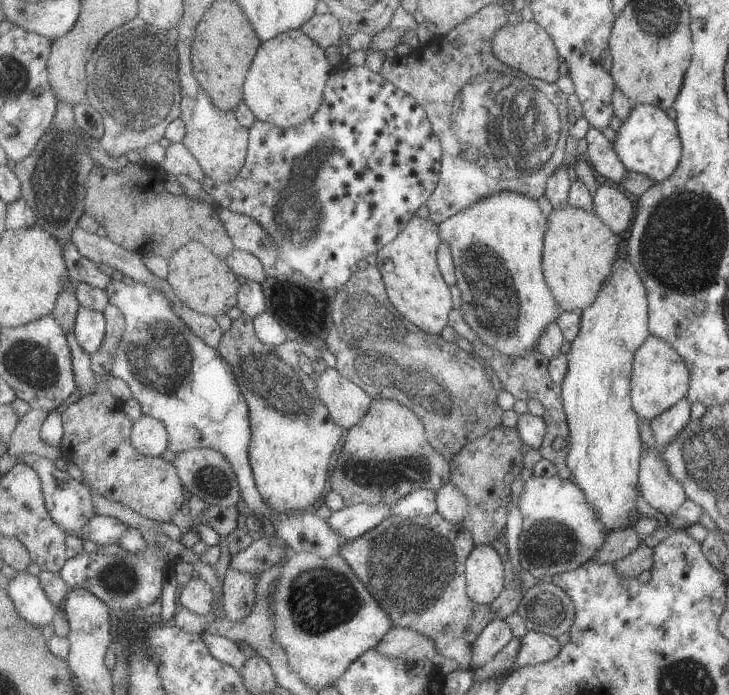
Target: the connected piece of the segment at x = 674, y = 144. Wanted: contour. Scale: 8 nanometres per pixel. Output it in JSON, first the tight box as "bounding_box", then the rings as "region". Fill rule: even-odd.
{"bounding_box":[612,103,681,183],"region":[[[647,103],[631,106],[629,114],[625,117],[625,120],[620,122],[618,130],[615,131],[614,140],[612,141],[613,150],[626,171],[645,175],[655,183],[661,182],[675,170],[680,159],[681,147],[676,122],[669,119],[665,111],[661,110],[658,106]]]}

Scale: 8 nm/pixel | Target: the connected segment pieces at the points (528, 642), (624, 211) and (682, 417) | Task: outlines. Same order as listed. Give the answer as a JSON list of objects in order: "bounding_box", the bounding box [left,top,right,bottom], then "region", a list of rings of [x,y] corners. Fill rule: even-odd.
[{"bounding_box":[516,631,561,667],"region":[[[528,631],[521,639],[522,645],[516,660],[517,667],[553,660],[560,652],[561,647],[554,636]]]},{"bounding_box":[592,181,633,234],"region":[[[600,181],[592,197],[592,206],[594,214],[600,217],[613,232],[619,234],[629,226],[633,206],[621,190]]]},{"bounding_box":[649,397,690,446],"region":[[[683,397],[659,416],[650,419],[649,426],[657,446],[663,446],[690,421],[690,402]]]}]

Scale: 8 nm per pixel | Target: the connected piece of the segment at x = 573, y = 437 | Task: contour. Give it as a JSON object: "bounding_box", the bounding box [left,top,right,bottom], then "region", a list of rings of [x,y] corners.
{"bounding_box":[561,256,649,532],"region":[[[616,256],[612,262],[611,274],[604,280],[596,299],[580,311],[578,335],[570,342],[566,355],[568,360],[564,382],[561,382],[561,404],[563,404],[570,440],[567,442],[566,464],[572,480],[586,496],[588,503],[596,510],[598,519],[610,532],[615,527],[631,524],[630,516],[636,511],[635,496],[638,485],[638,462],[642,455],[639,439],[639,417],[633,410],[630,399],[630,380],[634,352],[649,336],[648,306],[646,288],[635,267],[627,257]]]}

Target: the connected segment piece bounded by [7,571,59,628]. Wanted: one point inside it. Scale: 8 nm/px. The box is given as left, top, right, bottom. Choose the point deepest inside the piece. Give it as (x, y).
(27, 590)

